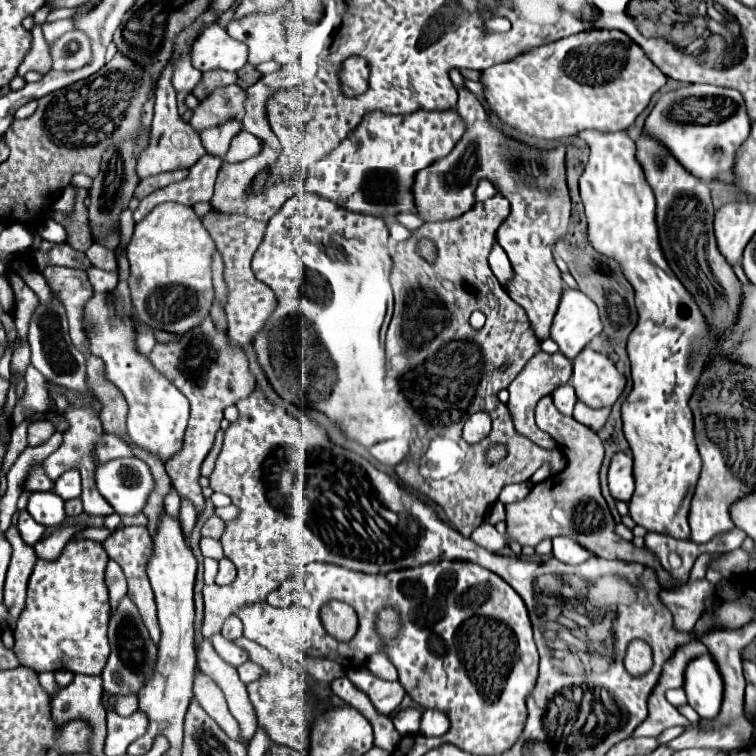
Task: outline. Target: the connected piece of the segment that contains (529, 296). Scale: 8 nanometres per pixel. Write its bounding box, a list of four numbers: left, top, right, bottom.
[416,85,572,341]

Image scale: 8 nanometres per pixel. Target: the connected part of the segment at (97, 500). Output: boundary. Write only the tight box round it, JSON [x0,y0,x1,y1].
[42,405,134,515]

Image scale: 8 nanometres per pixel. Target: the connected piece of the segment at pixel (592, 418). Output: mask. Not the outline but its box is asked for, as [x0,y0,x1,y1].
[574,403,610,431]

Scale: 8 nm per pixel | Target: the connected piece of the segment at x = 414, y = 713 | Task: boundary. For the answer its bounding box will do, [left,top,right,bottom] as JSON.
[394,709,422,737]

